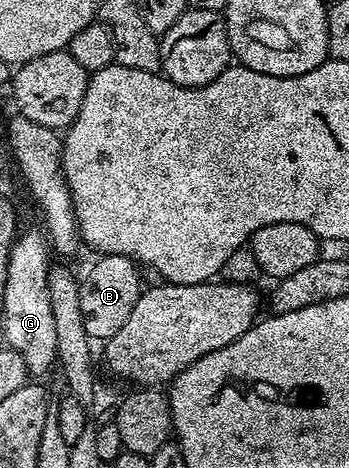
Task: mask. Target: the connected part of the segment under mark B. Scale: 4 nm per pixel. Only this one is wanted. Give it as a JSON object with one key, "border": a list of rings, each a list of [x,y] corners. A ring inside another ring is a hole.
{"border":[[[105,254],[96,259],[91,271],[79,282],[80,312],[88,338],[106,340],[119,331],[125,320],[129,320],[129,312],[133,312],[133,304],[137,304],[141,293],[141,270],[132,258],[120,254]]]}

